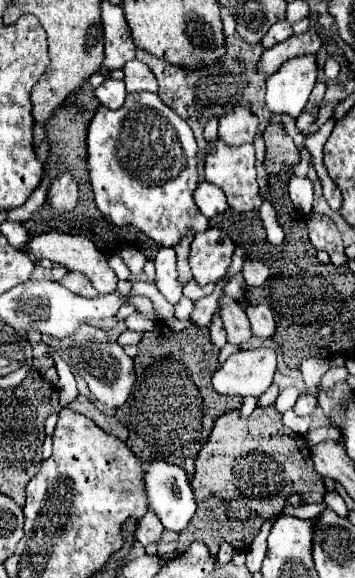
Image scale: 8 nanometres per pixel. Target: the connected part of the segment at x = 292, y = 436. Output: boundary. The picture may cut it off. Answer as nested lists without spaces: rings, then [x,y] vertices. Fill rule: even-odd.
[[[273,405],[257,407],[249,419],[239,419],[237,411],[229,411],[217,419],[195,463],[193,489],[197,511],[189,525],[179,533],[179,553],[193,541],[203,541],[213,557],[219,553],[221,541],[227,541],[237,551],[247,551],[263,521],[275,517],[283,509],[273,507],[273,489],[283,497],[299,493],[307,503],[321,501],[325,485],[323,477],[313,471],[309,447],[303,435],[289,431],[281,419],[283,415]],[[307,487],[319,487],[317,495],[307,495]]]

